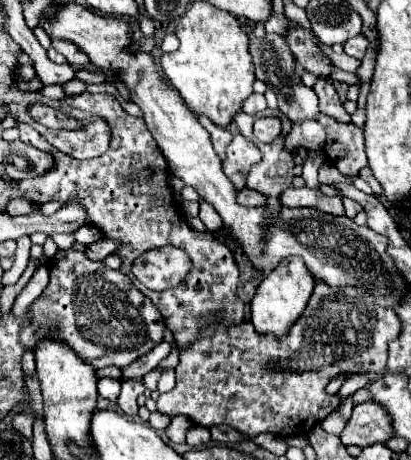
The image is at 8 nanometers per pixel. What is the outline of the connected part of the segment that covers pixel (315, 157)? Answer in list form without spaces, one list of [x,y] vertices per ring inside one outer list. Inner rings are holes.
[[[309,151],[307,153],[307,157],[305,157],[305,161],[303,161],[303,179],[305,179],[305,185],[309,187],[309,189],[313,189],[313,191],[317,191],[319,189],[319,181],[317,181],[317,171],[319,171],[319,167],[325,163],[325,159],[323,159],[323,155],[321,155],[321,151]]]

